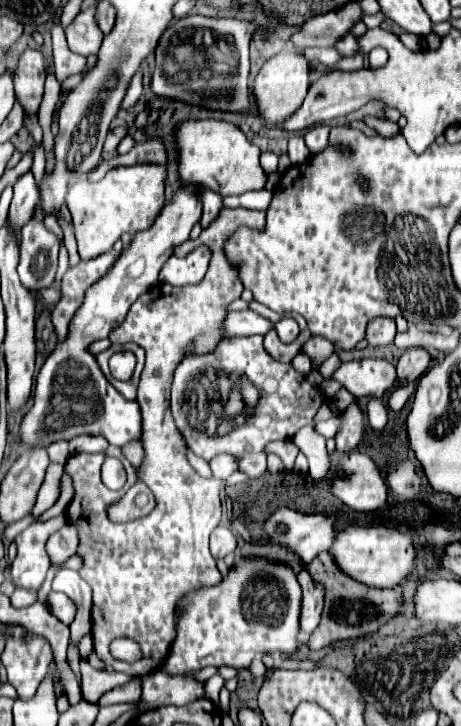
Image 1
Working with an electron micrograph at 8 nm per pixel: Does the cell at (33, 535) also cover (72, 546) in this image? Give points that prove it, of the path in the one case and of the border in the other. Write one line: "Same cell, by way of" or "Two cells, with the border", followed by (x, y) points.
Two cells, with the border (51, 563), (50, 557), (46, 552), (46, 540), (54, 532), (57, 532), (59, 529), (62, 529), (65, 525), (68, 524)

